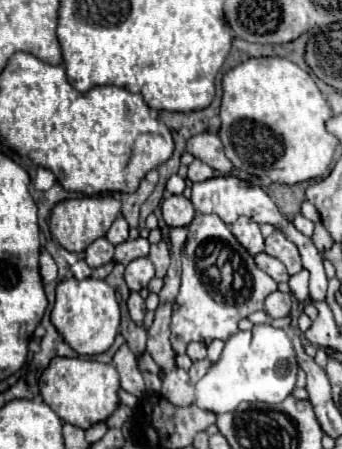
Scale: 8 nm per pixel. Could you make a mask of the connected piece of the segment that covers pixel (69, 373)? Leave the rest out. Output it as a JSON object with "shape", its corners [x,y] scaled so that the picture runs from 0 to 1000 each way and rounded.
{"shape":[[[155,795],[114,844],[120,889],[190,938],[237,955],[260,955],[289,938],[313,938],[348,902],[348,831],[325,808]]]}

